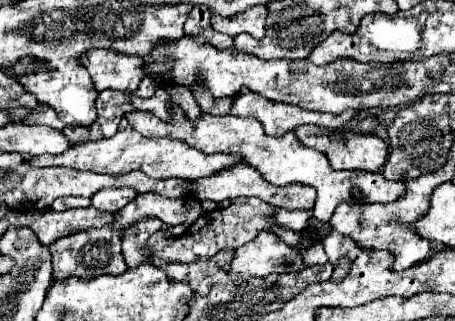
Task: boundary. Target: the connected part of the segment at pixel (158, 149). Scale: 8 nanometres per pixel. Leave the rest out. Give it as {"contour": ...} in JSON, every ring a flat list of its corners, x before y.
{"contour":[[122,119,118,133,110,139,100,139,98,143,80,143,74,145,70,151,64,151,62,155,24,155,28,163,34,161,36,167,72,167,78,171,92,171,92,173,104,173,104,175,124,175,130,171,144,171,152,179,168,179,168,177,182,177,182,179,202,179,204,175,214,175,214,171,220,171,222,167,232,167,234,163,242,161,238,155,206,155,194,147,188,147,182,141,176,139,160,139,160,137,142,137,138,131,134,131,126,119]]}

